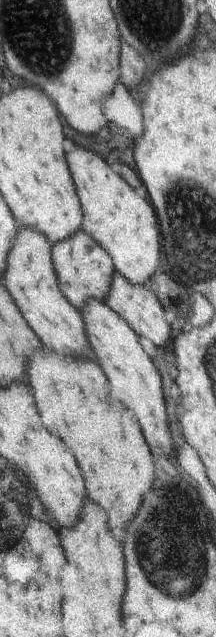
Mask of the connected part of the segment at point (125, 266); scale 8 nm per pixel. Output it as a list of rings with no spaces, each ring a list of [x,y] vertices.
[[[70,145],[68,167],[76,177],[76,193],[83,203],[84,231],[88,232],[114,259],[115,271],[132,285],[144,284],[154,276],[160,255],[160,233],[154,209],[146,199],[138,199],[136,191],[108,163],[78,145]]]

